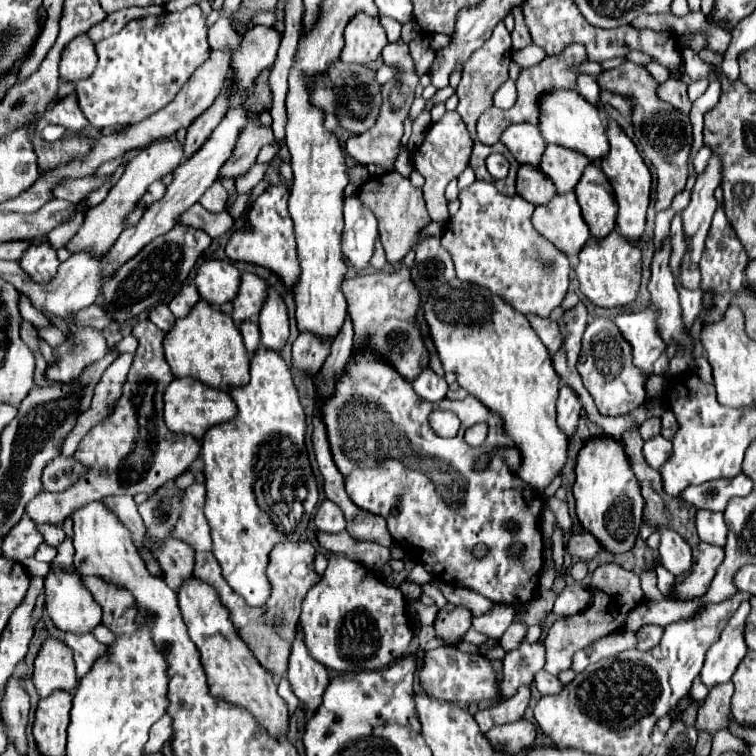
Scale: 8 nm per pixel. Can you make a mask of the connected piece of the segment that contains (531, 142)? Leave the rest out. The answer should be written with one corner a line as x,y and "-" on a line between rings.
510,125
506,133
502,133
500,141
508,147
508,151
520,163
538,167
546,149
546,141
540,135
536,125

